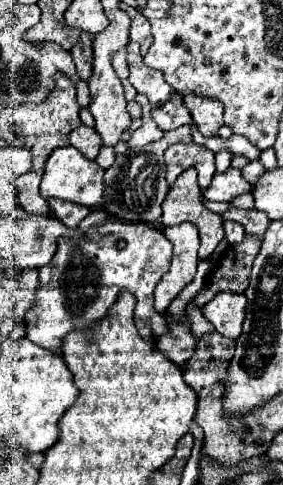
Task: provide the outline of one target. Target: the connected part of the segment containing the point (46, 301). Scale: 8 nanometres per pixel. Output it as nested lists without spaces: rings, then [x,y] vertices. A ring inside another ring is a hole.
[[[90,211],[90,215],[78,225],[82,233],[86,233],[86,239],[60,239],[56,257],[44,267],[40,267],[40,287],[36,295],[36,305],[26,313],[26,333],[28,339],[36,345],[42,345],[44,349],[50,349],[54,353],[60,351],[62,337],[76,329],[86,329],[96,319],[104,317],[110,305],[116,301],[120,291],[130,291],[136,297],[136,309],[134,309],[134,321],[140,331],[140,335],[146,341],[156,341],[166,331],[164,315],[156,313],[154,309],[154,287],[160,283],[164,273],[170,269],[172,259],[172,243],[154,227],[146,223],[124,223],[108,215],[106,211]]]

